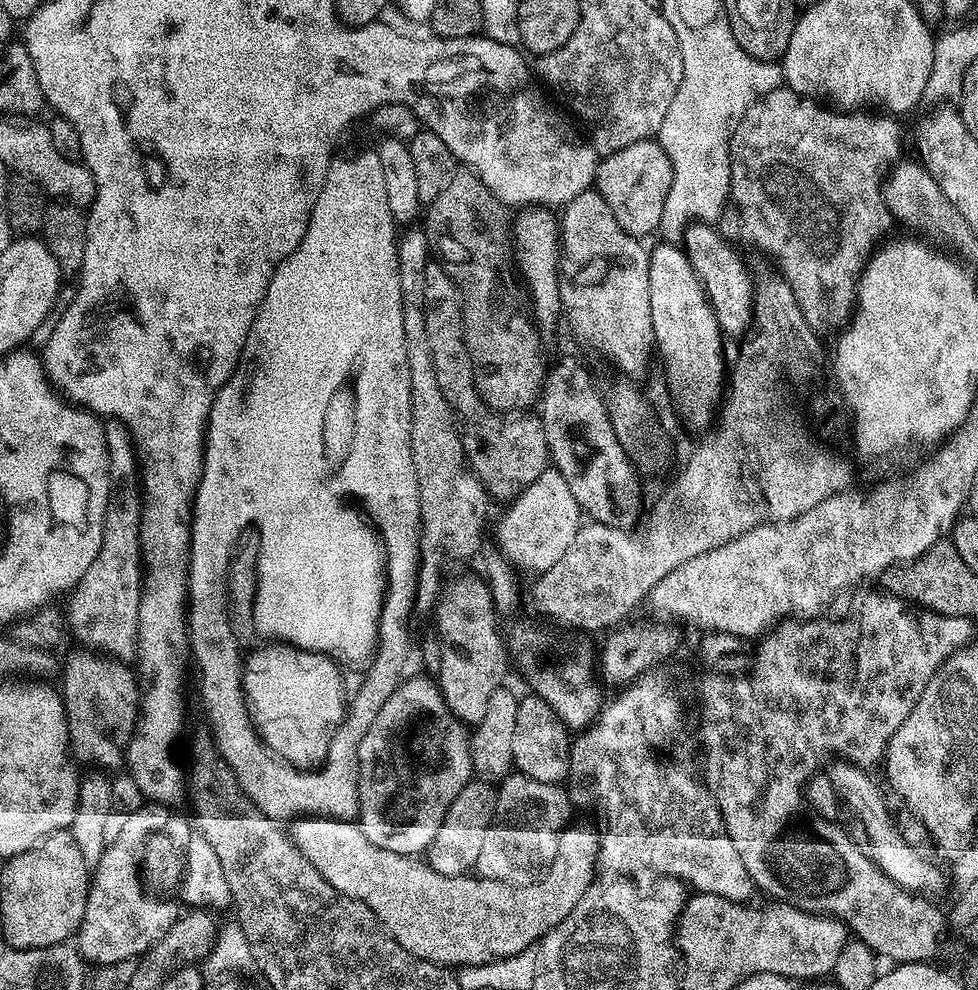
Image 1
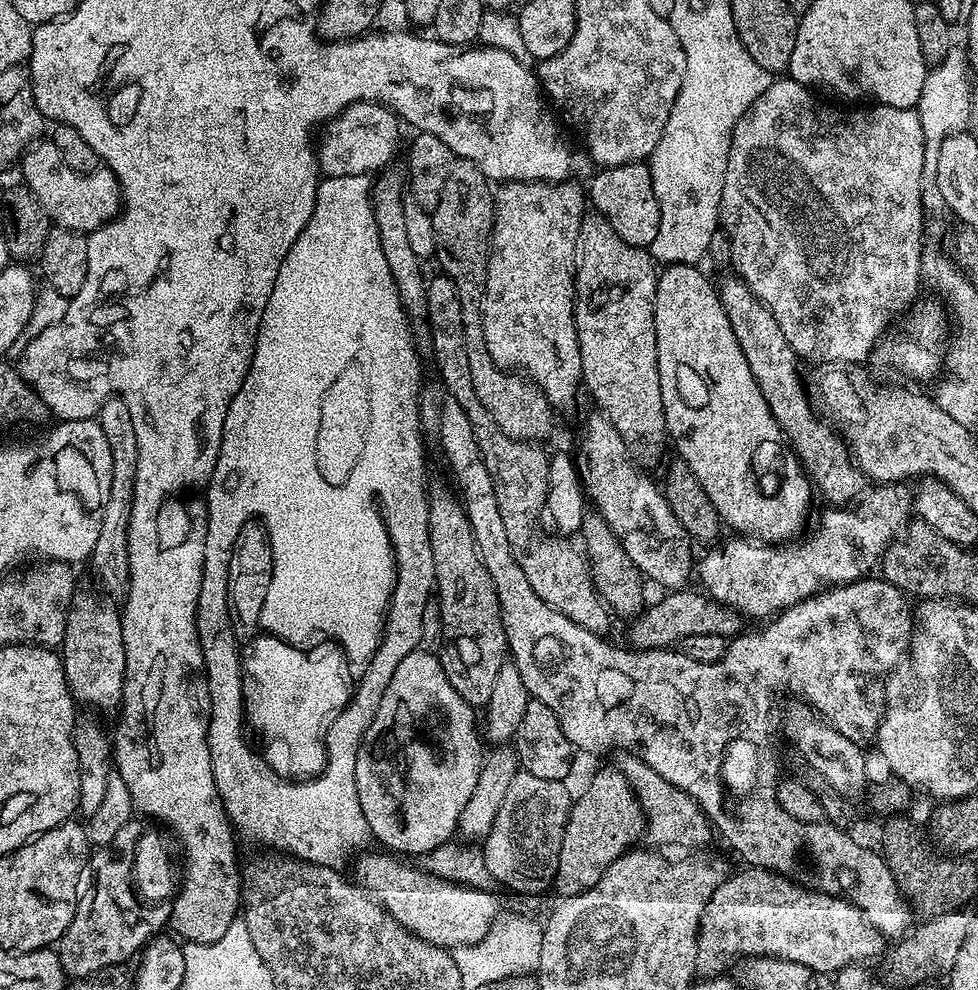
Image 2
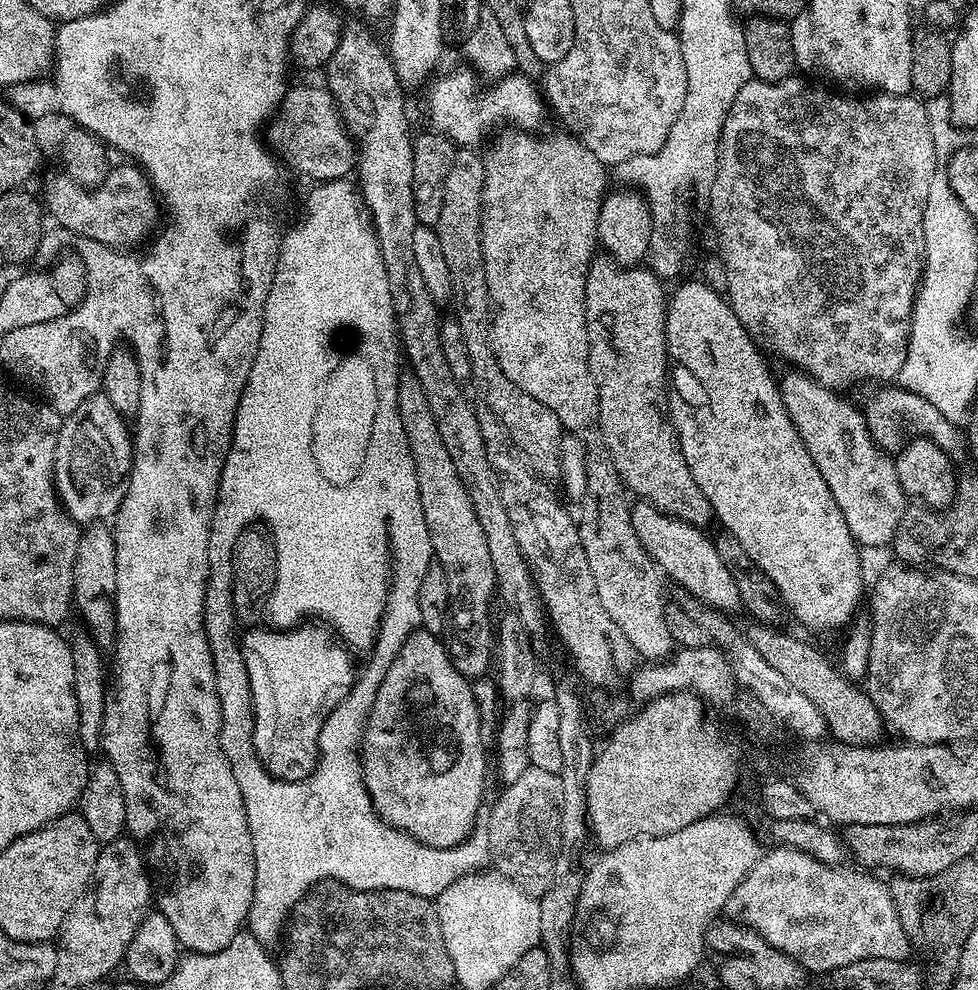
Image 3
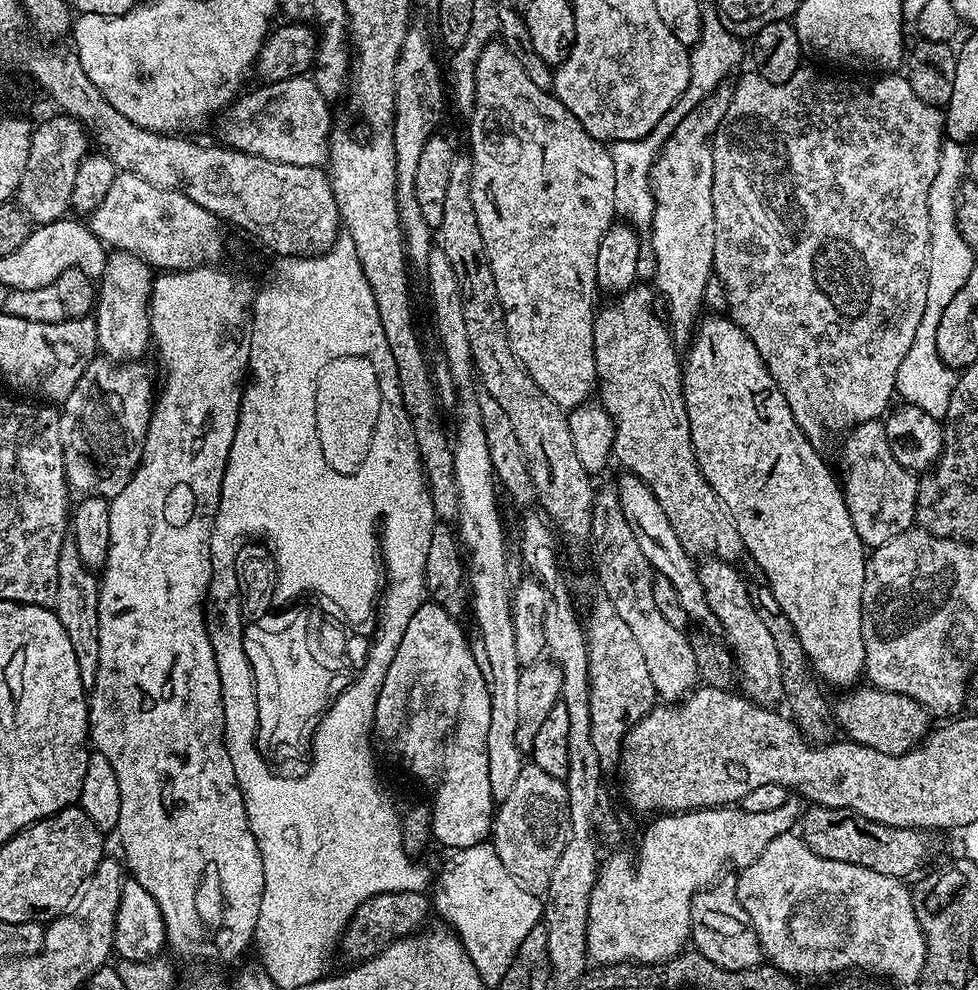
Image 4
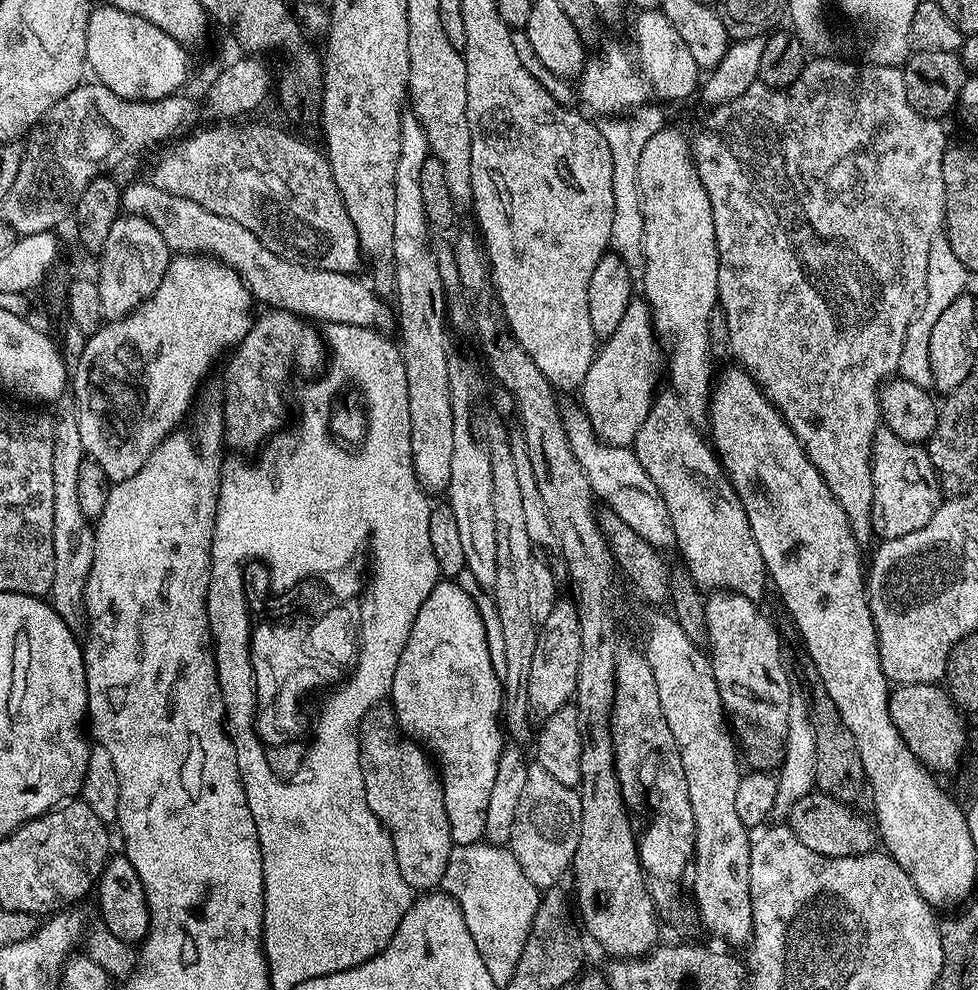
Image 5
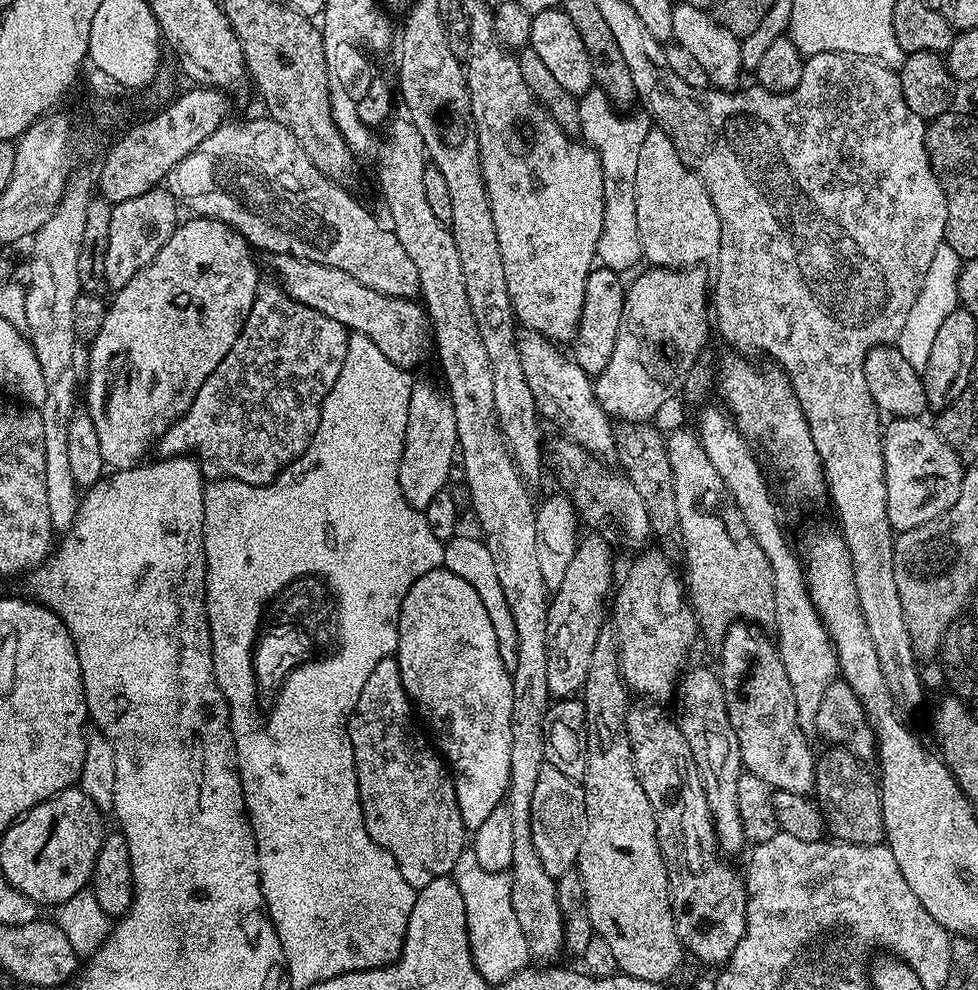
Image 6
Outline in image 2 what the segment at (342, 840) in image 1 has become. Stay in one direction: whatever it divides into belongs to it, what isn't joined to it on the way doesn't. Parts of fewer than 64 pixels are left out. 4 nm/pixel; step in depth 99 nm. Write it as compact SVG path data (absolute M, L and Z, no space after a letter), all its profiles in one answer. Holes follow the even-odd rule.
M615 767L608 768L605 772L600 772L584 788L581 796L577 795L572 801L572 809L568 811L568 821L566 830L562 838L562 850L558 854L558 866L556 867L556 878L554 881L555 891L560 891L561 897L567 898L576 896L580 892L585 892L590 886L606 874L606 870L611 864L624 855L633 847L632 844L636 839L643 837L646 832L646 821L644 812L640 809L640 804L632 792L631 786L628 785L628 779L623 772ZM392 854L384 855L388 856L361 855L355 861L355 879L405 930L413 932L418 938L449 950L477 944L501 915L500 900L492 890L453 884L451 880L433 876L423 867L415 868L412 865L415 863L405 862Z

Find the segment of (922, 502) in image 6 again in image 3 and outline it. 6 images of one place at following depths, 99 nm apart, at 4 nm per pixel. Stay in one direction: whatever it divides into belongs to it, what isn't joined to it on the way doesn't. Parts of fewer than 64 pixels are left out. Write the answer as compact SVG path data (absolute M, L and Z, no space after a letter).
M788 371L792 372L781 375L778 380L782 406L786 406L798 438L802 438L810 458L814 458L814 466L818 466L830 494L834 494L834 502L838 502L850 534L865 549L891 545L904 509L910 504L898 482L893 457L872 441L863 411L857 405L855 408L847 404L840 394L818 383L807 372Z

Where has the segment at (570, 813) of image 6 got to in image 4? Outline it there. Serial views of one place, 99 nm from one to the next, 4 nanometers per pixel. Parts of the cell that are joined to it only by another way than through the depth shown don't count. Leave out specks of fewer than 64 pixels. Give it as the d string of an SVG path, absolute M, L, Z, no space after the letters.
M528 762L522 774L518 774L510 798L499 801L495 809L490 843L498 858L502 858L502 866L510 870L521 886L544 894L550 886L550 874L554 874L554 866L558 866L558 858L562 858L562 850L566 850L569 826L568 791L564 782Z

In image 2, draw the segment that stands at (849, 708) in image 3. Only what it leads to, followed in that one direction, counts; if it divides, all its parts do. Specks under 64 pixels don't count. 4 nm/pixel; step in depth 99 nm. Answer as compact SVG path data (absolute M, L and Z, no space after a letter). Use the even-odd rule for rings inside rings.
M672 590L661 598L657 604L649 603L631 621L632 629L628 632L627 643L633 649L672 648L691 636L723 636L731 638L741 631L742 617L733 608L719 604L707 594L699 591ZM700 595L700 596L699 596ZM649 607L649 608L648 608ZM648 608L648 609L647 609ZM632 643L632 644L631 644Z

